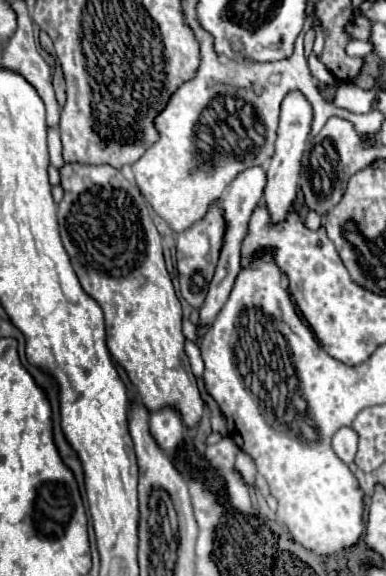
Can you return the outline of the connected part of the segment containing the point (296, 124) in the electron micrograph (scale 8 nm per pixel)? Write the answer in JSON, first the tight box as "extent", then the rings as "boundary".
{"extent":[263,93,313,225],"boundary":[[[289,93],[281,105],[281,121],[279,121],[279,131],[277,131],[277,143],[275,143],[275,155],[269,159],[265,165],[267,173],[267,185],[263,191],[265,207],[271,217],[271,225],[279,225],[287,219],[287,213],[291,211],[293,199],[297,195],[297,179],[299,179],[299,169],[301,169],[301,155],[307,145],[307,133],[309,133],[309,121],[313,119],[311,115],[311,105],[301,97],[299,93]]]}

